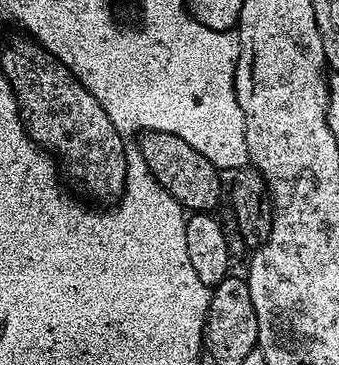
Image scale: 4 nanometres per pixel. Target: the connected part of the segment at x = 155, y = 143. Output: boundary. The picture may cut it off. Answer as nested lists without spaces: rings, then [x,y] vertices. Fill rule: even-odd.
[[[153,130],[143,131],[139,135],[138,149],[142,160],[146,160],[146,168],[178,200],[188,212],[212,212],[220,202],[220,174],[211,157],[198,152],[196,146],[190,145],[185,138],[174,136],[170,132],[154,132]]]

